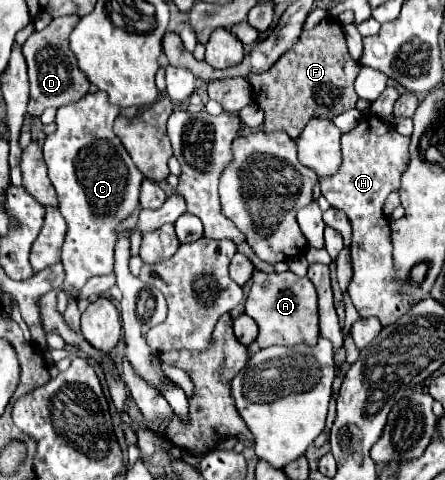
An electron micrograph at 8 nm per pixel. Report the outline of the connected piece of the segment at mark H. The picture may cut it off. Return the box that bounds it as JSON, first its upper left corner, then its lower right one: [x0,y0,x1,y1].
[319,114,413,326]

